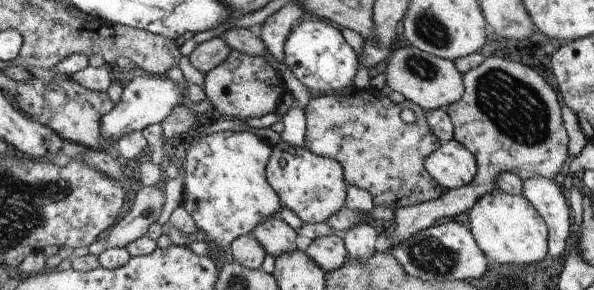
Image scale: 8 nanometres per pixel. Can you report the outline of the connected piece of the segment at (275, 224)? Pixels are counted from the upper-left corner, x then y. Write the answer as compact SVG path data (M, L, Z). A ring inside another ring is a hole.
M279 215L265 218L252 229L251 234L266 249L266 253L275 259L279 254L297 250L295 245L297 231Z

